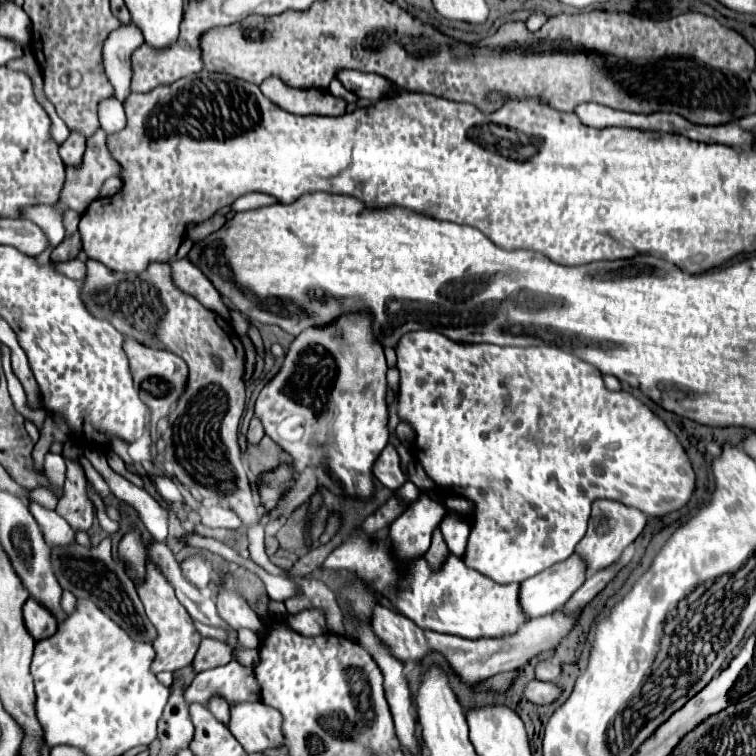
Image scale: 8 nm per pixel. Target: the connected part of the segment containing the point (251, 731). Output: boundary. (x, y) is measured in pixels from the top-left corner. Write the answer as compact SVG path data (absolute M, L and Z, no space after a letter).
M239 702L229 708L229 730L247 752L265 752L283 744L281 714L263 702Z

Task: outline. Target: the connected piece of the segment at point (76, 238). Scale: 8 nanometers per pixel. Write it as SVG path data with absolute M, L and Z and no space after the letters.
M75 232L75 234L71 234L69 238L65 238L59 246L53 248L53 252L51 252L51 260L53 260L53 262L75 260L75 258L79 256L81 248L83 248L83 246L81 246L81 236L79 236L79 232Z

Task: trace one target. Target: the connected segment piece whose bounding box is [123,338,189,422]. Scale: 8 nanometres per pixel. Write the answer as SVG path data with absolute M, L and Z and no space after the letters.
M127 338L123 346L125 346L125 352L129 356L135 388L137 388L141 400L151 410L151 422L159 422L161 418L165 418L173 410L179 396L185 392L187 378L189 378L189 368L187 368L187 364L181 356L177 356L173 352L149 348L149 346L137 342L135 338Z

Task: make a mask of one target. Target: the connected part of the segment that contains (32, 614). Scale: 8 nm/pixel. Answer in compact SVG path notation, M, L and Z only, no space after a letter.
M29 598L25 602L25 606L23 606L23 618L25 618L25 626L27 626L29 634L35 640L47 638L49 634L53 634L57 630L55 616L43 604L39 604L35 598Z

